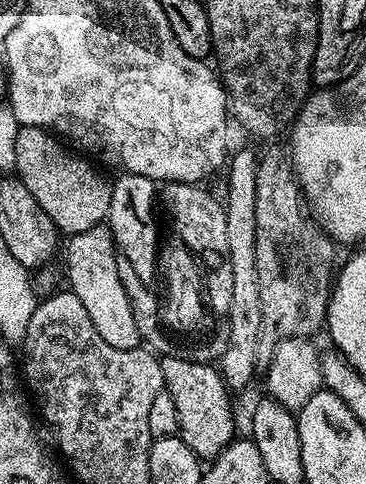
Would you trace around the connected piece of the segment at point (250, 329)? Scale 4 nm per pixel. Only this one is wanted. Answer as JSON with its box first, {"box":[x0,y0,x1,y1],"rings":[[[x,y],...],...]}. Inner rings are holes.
{"box":[218,147,263,390],"rings":[[[244,147],[240,152],[231,156],[230,162],[227,164],[228,171],[228,199],[223,200],[224,212],[226,213],[226,241],[229,242],[226,261],[231,265],[231,305],[228,310],[228,324],[230,331],[225,334],[224,344],[221,350],[221,357],[218,361],[221,375],[229,390],[244,388],[252,379],[258,361],[258,349],[260,347],[260,339],[263,336],[262,321],[262,301],[259,300],[259,280],[258,269],[255,268],[257,260],[256,251],[256,229],[257,221],[254,218],[254,205],[256,201],[256,190],[258,189],[258,181],[256,180],[256,164],[258,162],[257,152],[252,152],[250,148]]]}

